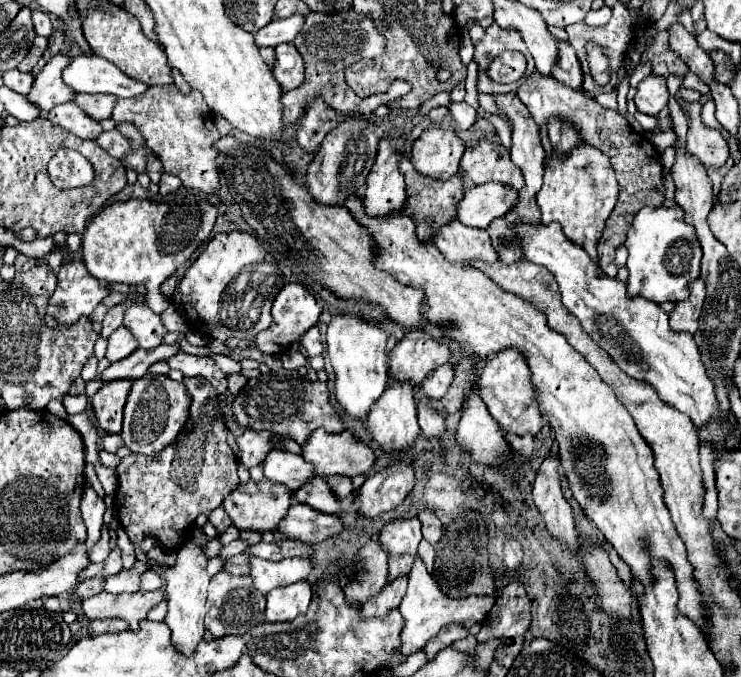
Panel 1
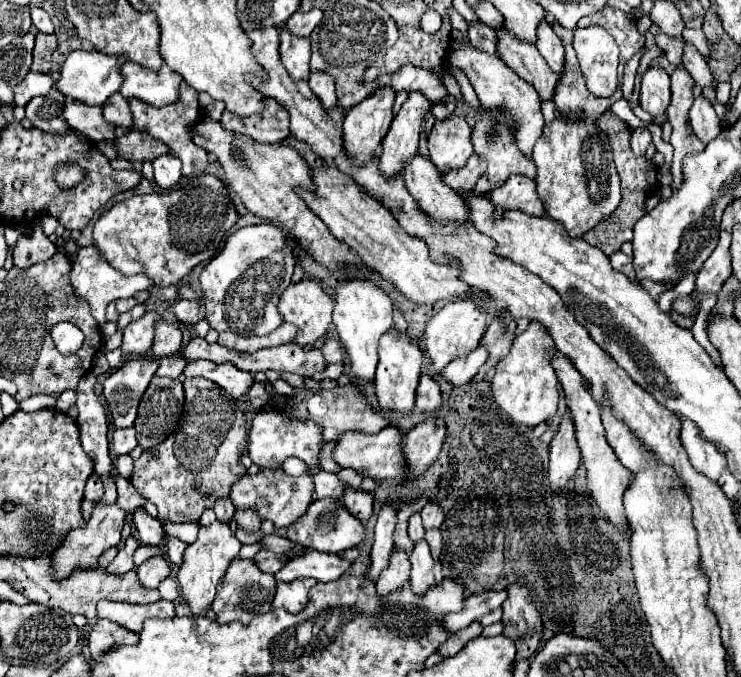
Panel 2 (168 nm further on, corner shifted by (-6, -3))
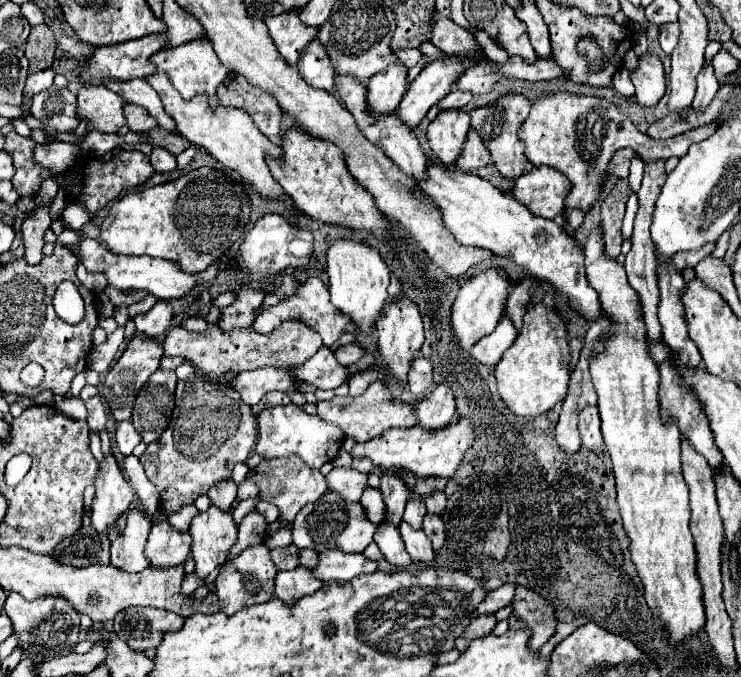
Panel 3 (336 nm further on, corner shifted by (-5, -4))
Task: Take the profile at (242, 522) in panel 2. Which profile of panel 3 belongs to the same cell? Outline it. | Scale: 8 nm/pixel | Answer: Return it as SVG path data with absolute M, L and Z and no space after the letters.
M245 479L241 485L239 485L239 493L237 497L243 501L247 497L255 497L257 495L257 485L251 481L251 479Z

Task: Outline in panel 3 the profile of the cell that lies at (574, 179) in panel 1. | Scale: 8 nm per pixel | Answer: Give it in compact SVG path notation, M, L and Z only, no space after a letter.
M561 91L561 93L541 95L539 99L535 99L525 123L519 129L519 141L525 143L525 155L535 167L539 165L555 167L573 183L565 199L565 217L569 229L577 229L583 223L585 213L601 195L601 185L599 185L601 173L605 171L611 155L617 149L631 147L641 153L645 163L655 159L681 157L683 153L687 153L689 145L707 139L707 135L711 135L715 127L717 123L709 123L705 127L697 127L673 139L655 141L649 139L645 133L641 133L639 129L635 129L631 119L613 101Z

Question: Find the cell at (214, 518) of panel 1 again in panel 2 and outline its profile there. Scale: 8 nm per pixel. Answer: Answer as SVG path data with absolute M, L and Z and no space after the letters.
M222 498L222 502L218 502L214 506L214 512L216 512L216 518L224 524L230 524L232 522L232 516L234 516L234 506L230 502L230 498Z

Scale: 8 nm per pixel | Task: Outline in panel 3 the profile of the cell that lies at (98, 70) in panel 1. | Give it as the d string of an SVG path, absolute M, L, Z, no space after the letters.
M207 37L183 43L179 47L175 47L175 49L163 49L163 51L155 53L151 59L155 59L157 71L163 71L163 73L169 75L173 87L181 93L183 99L191 99L193 95L205 93L205 95L211 97L211 105L213 107L219 105L219 101L215 97L215 89L225 79L225 75L231 73L231 69L223 67L223 63L219 61L219 57L213 51L213 43Z

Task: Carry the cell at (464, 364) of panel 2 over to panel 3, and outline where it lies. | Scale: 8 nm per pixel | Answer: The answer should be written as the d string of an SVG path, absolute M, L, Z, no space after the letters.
M503 315L503 319L499 321L499 325L495 327L495 331L487 337L483 337L479 343L475 343L471 347L471 355L485 365L497 365L503 351L509 349L513 345L513 341L517 339L517 329L513 327L511 319L507 315Z

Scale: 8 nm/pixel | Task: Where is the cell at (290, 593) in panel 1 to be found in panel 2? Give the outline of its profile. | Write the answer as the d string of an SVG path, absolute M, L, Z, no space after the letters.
M298 578L296 582L280 582L272 608L284 608L290 614L298 614L308 604L308 592L316 584L312 578Z

